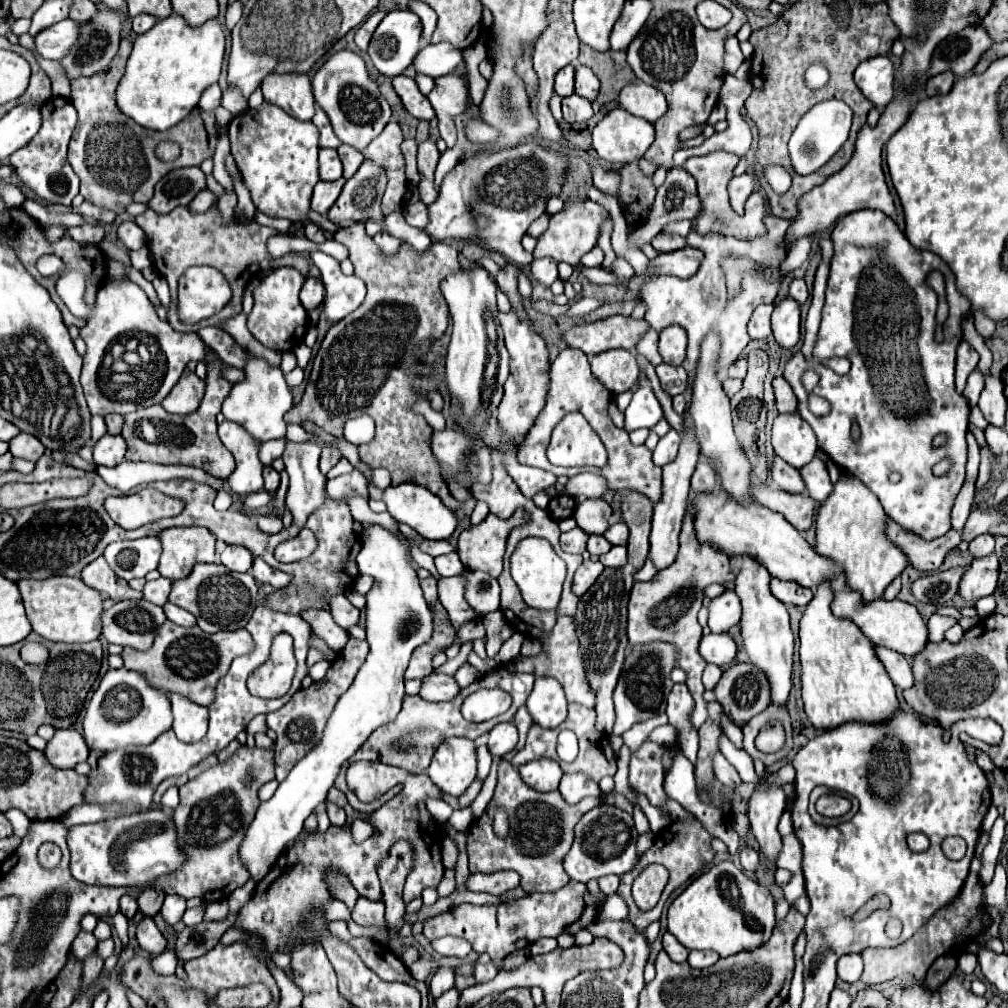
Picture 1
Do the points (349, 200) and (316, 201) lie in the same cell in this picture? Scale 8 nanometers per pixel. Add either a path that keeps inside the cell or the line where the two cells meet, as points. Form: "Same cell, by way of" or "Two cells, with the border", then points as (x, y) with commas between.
Two cells, with the border (327, 215), (329, 213), (329, 210), (335, 205), (337, 198), (341, 195), (346, 179)

